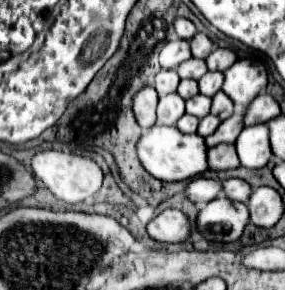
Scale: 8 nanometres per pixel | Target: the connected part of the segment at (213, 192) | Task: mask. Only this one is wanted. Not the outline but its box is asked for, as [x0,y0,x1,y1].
[184,177,222,207]

